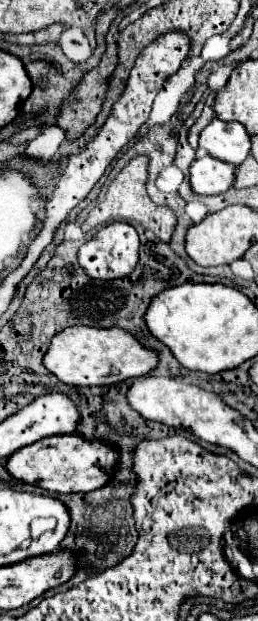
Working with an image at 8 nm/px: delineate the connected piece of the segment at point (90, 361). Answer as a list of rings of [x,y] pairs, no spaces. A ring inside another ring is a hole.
[[[72,326],[52,338],[44,356],[44,366],[64,384],[70,386],[114,386],[130,378],[150,374],[158,366],[158,352],[138,342],[132,332],[124,328],[94,328]]]

